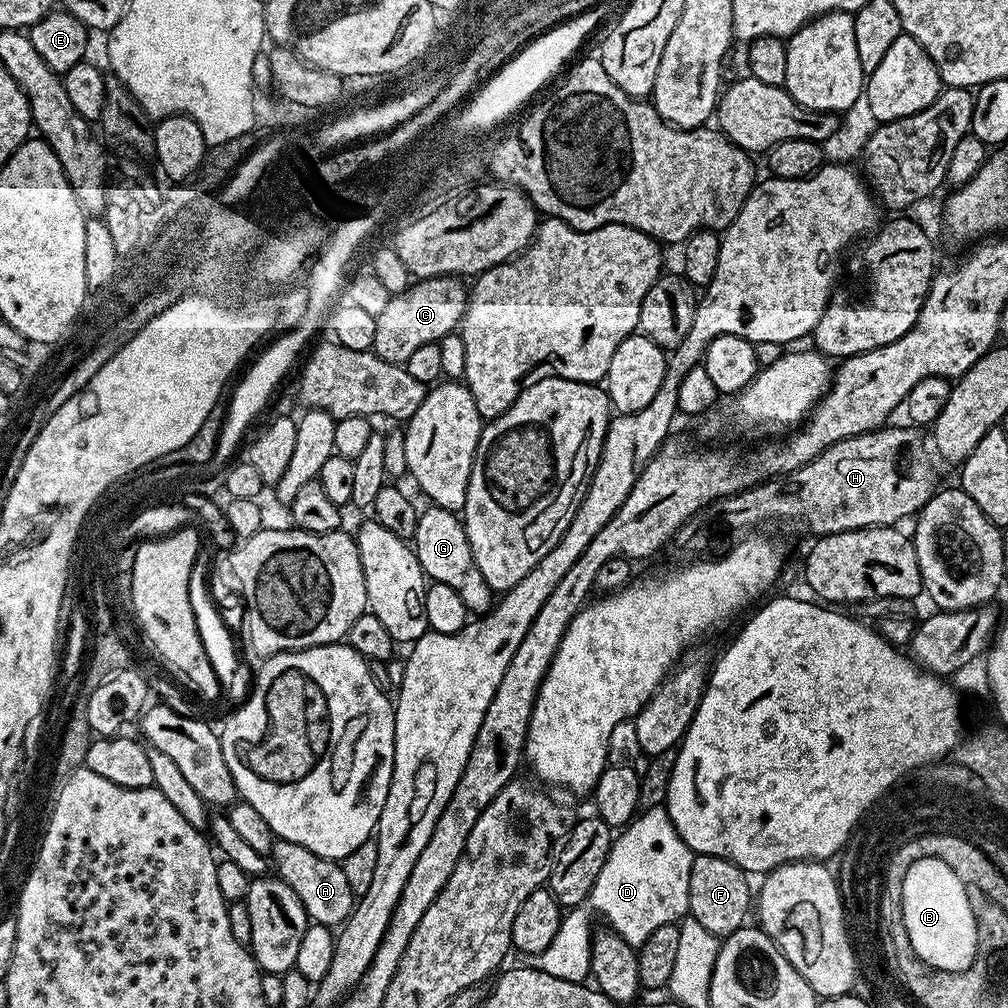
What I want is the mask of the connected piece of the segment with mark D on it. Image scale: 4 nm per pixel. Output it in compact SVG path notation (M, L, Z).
M667 807L643 809L632 823L613 839L610 854L602 870L598 870L598 882L594 882L587 903L592 904L598 915L608 919L607 927L615 935L620 936L627 944L639 946L646 942L651 932L658 927L677 923L679 916L688 916L688 875L693 855L692 849L686 846L686 842L678 834Z

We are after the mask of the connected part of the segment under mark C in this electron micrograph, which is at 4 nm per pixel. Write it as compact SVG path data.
M430 276L413 283L404 292L392 295L386 310L376 316L371 351L386 362L407 365L410 354L423 344L435 344L459 329L468 305L469 289L459 276Z

